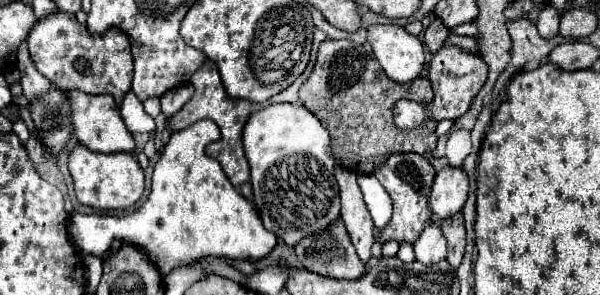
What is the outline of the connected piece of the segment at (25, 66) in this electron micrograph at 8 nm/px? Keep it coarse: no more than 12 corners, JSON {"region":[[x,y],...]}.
{"region":[[27,44],[19,50],[25,100],[43,98],[51,82],[35,70]]}

